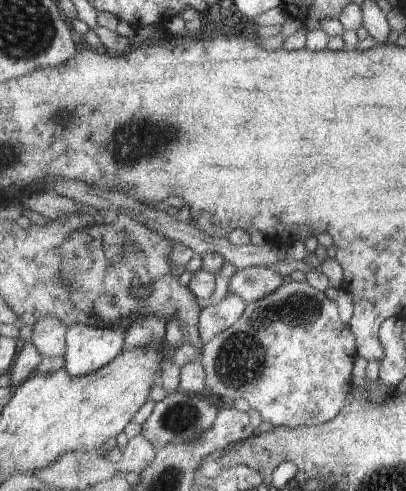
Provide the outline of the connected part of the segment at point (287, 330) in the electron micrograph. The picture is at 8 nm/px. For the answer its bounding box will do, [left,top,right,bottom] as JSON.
[202,280,357,428]

